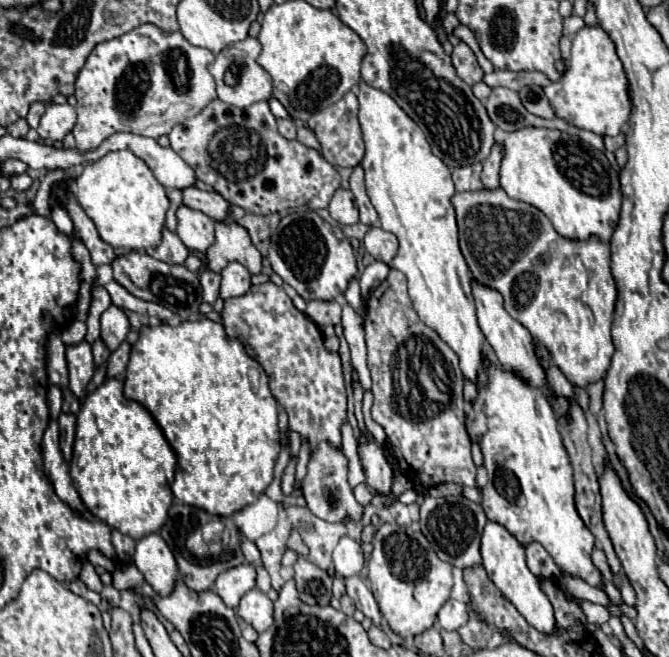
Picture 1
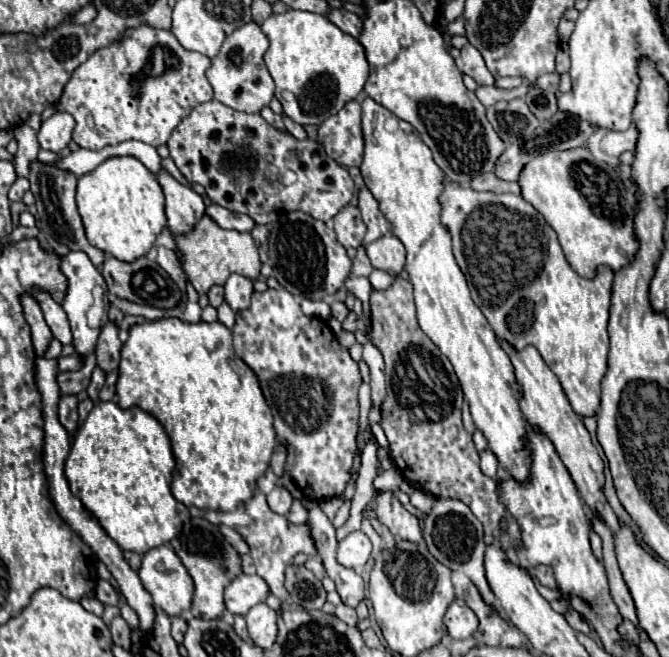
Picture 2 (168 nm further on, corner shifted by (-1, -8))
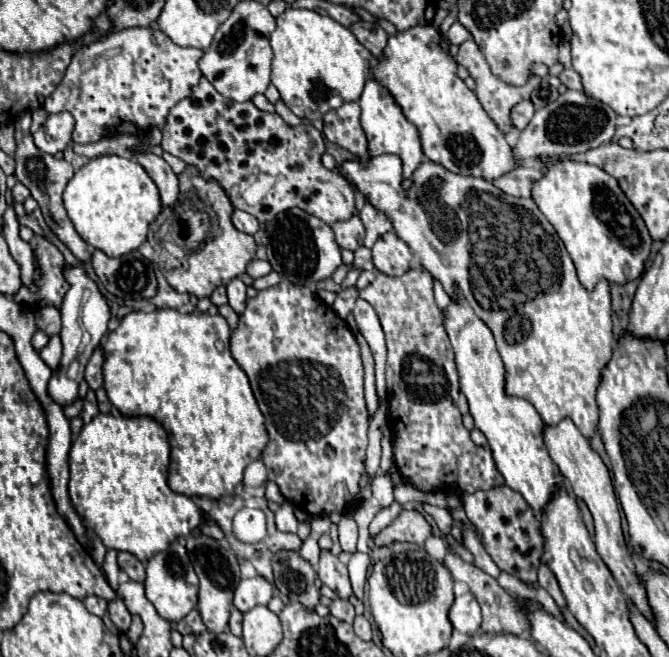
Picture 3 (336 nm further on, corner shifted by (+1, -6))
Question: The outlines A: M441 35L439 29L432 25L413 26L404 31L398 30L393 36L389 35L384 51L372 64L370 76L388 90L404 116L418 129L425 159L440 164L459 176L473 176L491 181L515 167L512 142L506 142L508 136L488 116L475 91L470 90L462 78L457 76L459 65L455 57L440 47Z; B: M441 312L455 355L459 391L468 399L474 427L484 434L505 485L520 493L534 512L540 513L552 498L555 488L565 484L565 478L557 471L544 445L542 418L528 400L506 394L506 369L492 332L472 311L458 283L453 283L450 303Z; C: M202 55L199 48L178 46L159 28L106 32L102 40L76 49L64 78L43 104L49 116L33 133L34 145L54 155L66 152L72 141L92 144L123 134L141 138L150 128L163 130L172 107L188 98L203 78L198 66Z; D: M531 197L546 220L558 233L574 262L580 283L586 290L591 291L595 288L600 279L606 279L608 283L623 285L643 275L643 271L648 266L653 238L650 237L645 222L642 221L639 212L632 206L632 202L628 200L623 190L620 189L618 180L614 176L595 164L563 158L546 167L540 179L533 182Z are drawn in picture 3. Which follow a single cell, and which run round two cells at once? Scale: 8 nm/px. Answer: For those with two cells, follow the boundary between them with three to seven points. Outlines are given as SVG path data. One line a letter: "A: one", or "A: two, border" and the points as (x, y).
A: one
B: one
C: two, border (49, 115), (64, 110), (73, 117), (74, 124), (71, 134), (73, 140)
D: one

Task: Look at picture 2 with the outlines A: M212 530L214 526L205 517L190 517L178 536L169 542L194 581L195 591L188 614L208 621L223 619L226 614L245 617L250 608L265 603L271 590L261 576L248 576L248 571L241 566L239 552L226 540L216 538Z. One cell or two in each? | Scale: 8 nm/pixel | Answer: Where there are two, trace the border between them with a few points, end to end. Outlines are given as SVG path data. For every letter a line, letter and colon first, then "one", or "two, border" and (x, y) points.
A: two, border (245, 571), (240, 573), (224, 589), (226, 613)

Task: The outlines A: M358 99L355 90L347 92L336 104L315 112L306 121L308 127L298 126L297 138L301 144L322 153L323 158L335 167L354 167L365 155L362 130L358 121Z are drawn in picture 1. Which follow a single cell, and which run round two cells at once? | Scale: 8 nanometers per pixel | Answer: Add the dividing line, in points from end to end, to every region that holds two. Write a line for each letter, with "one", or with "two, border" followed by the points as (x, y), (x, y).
A: two, border (308, 126), (320, 144), (322, 152)

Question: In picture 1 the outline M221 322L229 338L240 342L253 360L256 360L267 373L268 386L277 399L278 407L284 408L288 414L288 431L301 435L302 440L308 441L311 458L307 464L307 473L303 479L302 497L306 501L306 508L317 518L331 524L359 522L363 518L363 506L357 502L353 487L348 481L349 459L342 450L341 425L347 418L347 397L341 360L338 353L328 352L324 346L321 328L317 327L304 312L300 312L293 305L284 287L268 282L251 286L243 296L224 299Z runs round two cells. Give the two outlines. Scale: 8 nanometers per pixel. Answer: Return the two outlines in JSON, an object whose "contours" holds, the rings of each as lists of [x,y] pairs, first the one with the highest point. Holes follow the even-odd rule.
{"contours":[[[[270,281],[258,286],[252,285],[243,296],[224,299],[220,314],[220,324],[224,326],[227,336],[240,342],[245,353],[256,360],[267,373],[268,386],[277,399],[278,407],[284,408],[288,414],[288,431],[299,433],[302,440],[308,441],[310,449],[324,441],[341,446],[341,425],[347,418],[347,397],[340,355],[325,349],[321,328],[304,312],[295,308],[284,287],[276,286]]],[[[324,441],[311,449],[310,454],[307,473],[302,482],[302,497],[306,501],[306,508],[309,508],[317,518],[331,524],[359,522],[363,518],[364,509],[355,499],[354,488],[349,484],[347,478],[349,459],[345,456],[342,447]]]]}

